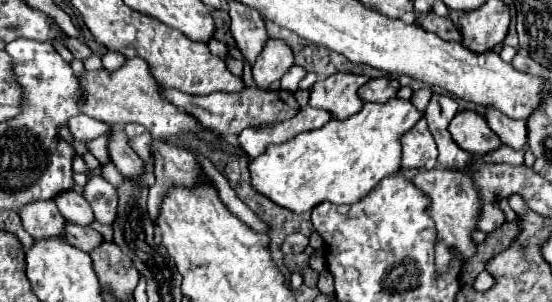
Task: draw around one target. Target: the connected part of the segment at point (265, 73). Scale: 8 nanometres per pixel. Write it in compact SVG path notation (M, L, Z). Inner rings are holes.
M268 39L264 51L258 55L252 77L258 89L268 89L274 81L280 81L282 75L294 65L292 49L280 39Z

